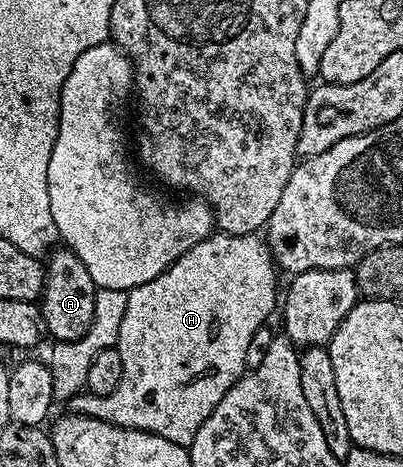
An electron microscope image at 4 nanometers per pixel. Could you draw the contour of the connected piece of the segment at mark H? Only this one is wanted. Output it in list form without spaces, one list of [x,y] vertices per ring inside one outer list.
[[[217,231],[215,234],[207,236],[202,242],[198,242],[198,246],[186,250],[186,254],[182,254],[182,258],[178,258],[166,271],[158,274],[158,278],[150,278],[150,282],[146,282],[128,293],[129,301],[126,303],[126,312],[122,317],[121,329],[118,332],[115,345],[118,354],[122,358],[122,382],[118,384],[114,391],[105,396],[76,395],[70,401],[71,411],[78,416],[93,416],[102,422],[110,422],[119,428],[133,428],[150,434],[158,434],[175,444],[191,445],[194,434],[198,434],[202,422],[206,422],[206,418],[210,418],[210,414],[214,414],[218,402],[222,402],[222,398],[226,398],[228,391],[244,375],[246,371],[244,367],[246,350],[249,349],[250,338],[254,337],[254,332],[259,327],[269,323],[268,315],[275,308],[277,311],[276,276],[278,277],[278,272],[274,267],[272,254],[268,250],[267,243],[259,235],[228,236],[224,232]]]

